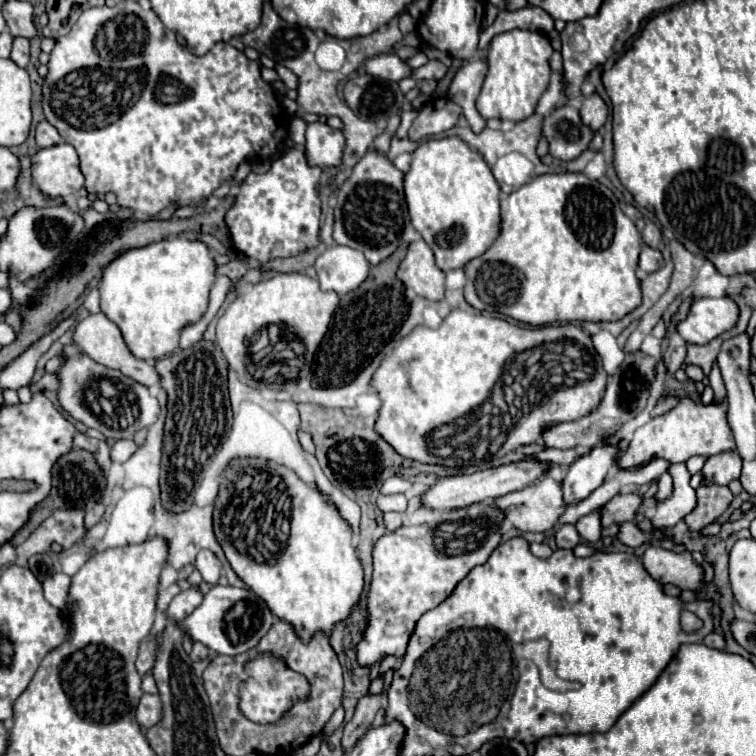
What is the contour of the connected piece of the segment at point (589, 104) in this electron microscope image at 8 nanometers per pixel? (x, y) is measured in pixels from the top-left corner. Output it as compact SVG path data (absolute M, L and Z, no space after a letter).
M592 94L584 100L584 104L580 108L580 118L586 126L590 126L596 132L598 128L604 126L606 118L608 118L608 106L604 104L604 100L598 94Z

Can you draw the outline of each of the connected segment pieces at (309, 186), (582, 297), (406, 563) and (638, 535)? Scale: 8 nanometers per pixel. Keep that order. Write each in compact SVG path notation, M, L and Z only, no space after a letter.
M292 148L278 158L266 174L250 172L240 184L240 194L234 206L226 212L226 224L234 248L258 262L268 262L272 258L294 256L300 250L318 246L318 226L320 226L320 198L316 194L316 184L320 182L322 168L308 166L304 152Z
M560 172L542 174L522 188L500 184L500 234L492 246L464 266L464 298L476 310L494 306L500 314L514 320L544 326L572 320L620 320L640 306L640 279L636 278L640 234L634 222L620 210L618 198L610 188L584 174Z
M470 504L468 508L450 510L436 514L436 518L430 524L420 526L402 526L386 536L382 536L374 546L374 574L372 574L372 586L368 592L368 626L364 632L362 642L358 644L358 662L362 666L372 666L374 662L380 662L388 654L404 654L408 638L414 630L414 624L418 618L426 612L444 602L454 586L478 564L484 564L492 550L500 542L500 526L502 512L494 508L492 504Z
M624 522L624 524L620 526L620 530L618 530L618 540L620 540L622 544L630 546L630 548L636 548L636 546L640 546L640 544L652 540L652 538L666 538L666 534L664 534L664 532L644 534L644 532L638 530L638 526L636 526L634 522Z

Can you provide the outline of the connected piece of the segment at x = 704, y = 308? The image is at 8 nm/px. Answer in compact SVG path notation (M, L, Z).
M730 296L700 298L692 304L688 318L678 324L678 334L690 344L706 344L712 338L732 330L740 310Z

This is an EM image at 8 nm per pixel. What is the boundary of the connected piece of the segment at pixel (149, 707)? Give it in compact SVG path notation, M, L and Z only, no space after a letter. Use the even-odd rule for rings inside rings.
M144 694L136 708L136 718L138 718L138 724L144 728L152 728L160 724L160 696Z

